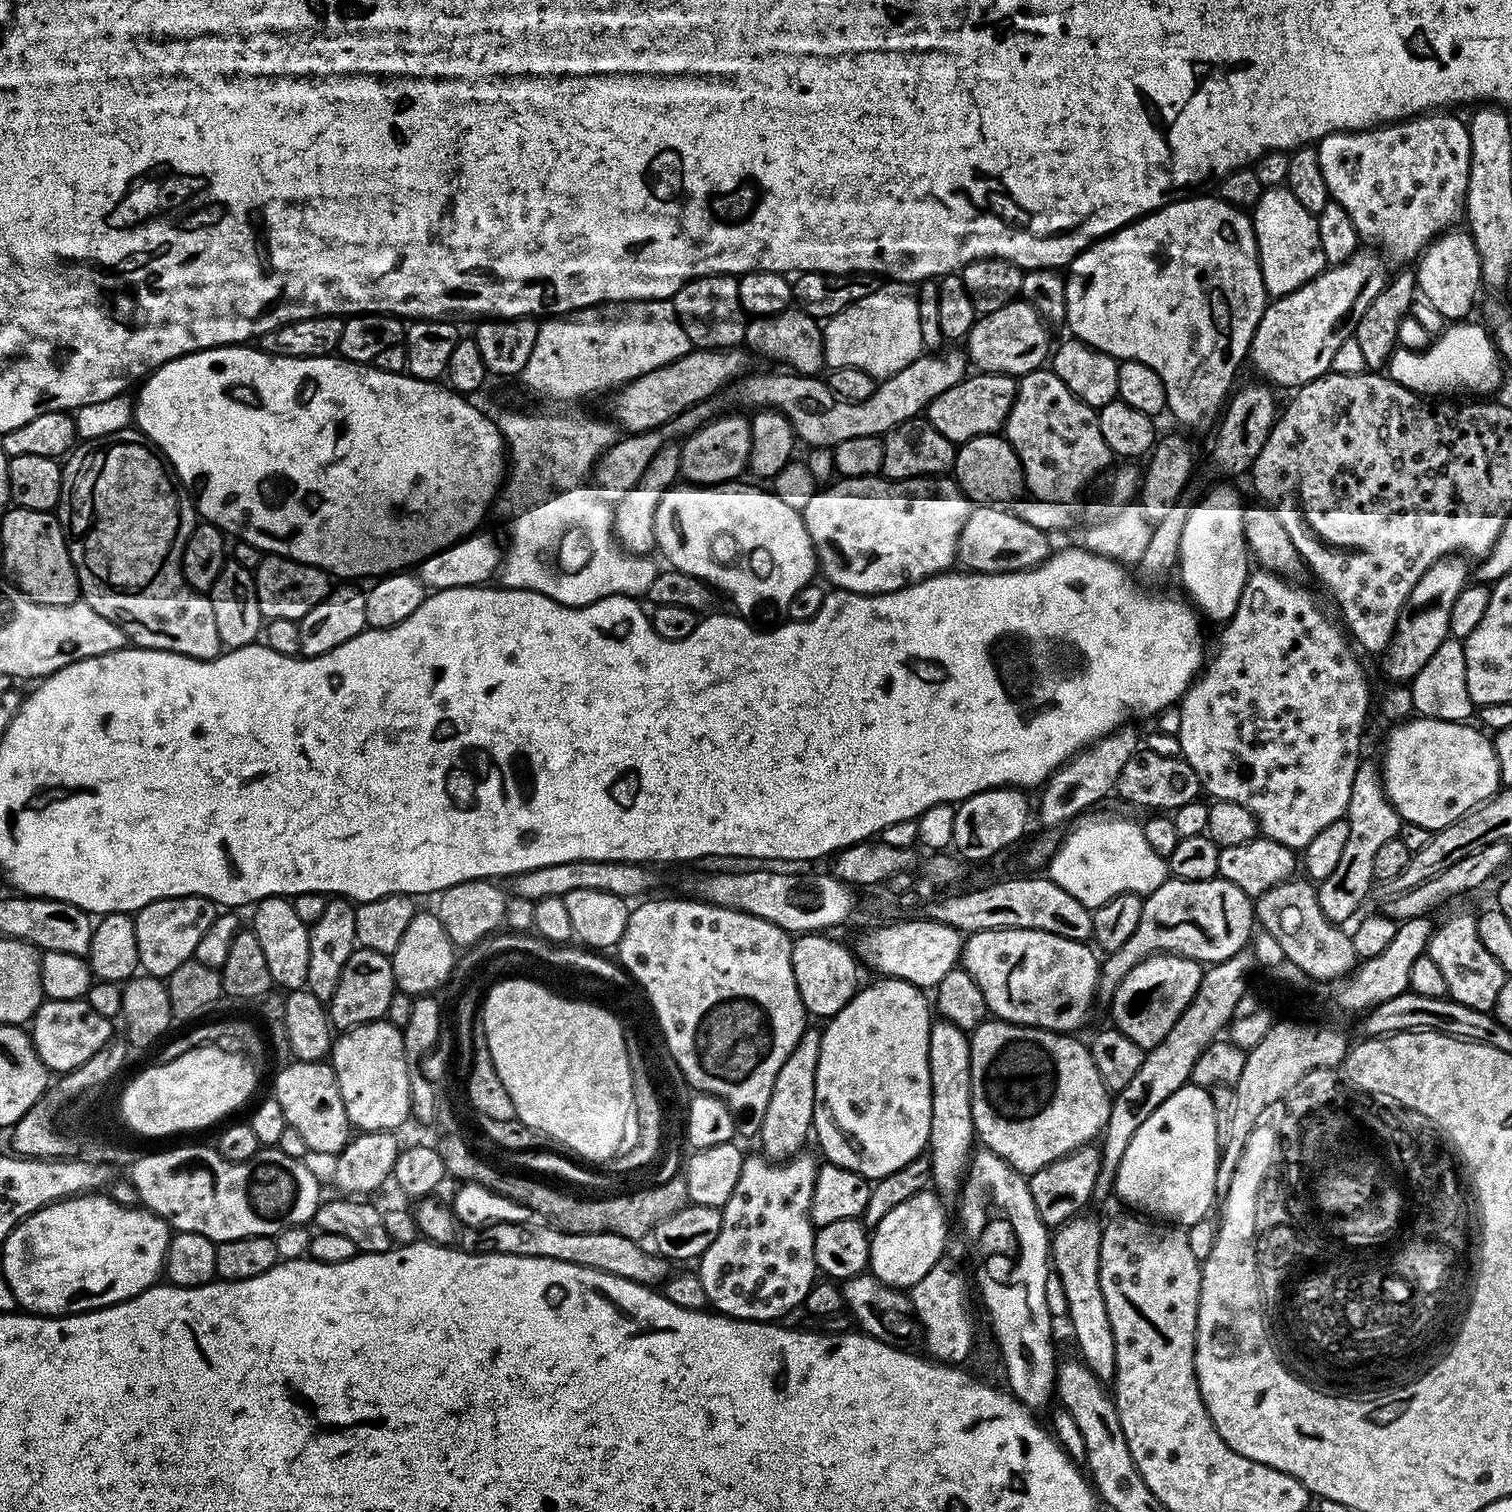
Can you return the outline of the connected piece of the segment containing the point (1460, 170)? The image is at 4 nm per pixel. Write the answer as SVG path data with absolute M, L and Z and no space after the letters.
M1425 114L1411 116L1408 120L1397 120L1394 124L1382 124L1378 128L1367 128L1365 132L1331 132L1324 136L1316 145L1318 166L1322 166L1322 178L1326 178L1326 190L1331 203L1342 206L1346 214L1350 214L1350 222L1354 222L1354 230L1358 230L1361 241L1365 245L1379 250L1385 261L1392 260L1396 266L1408 266L1419 260L1420 253L1442 232L1455 229L1461 223L1466 212L1468 198L1468 179L1470 178L1470 134L1467 123L1463 119L1452 116L1456 114Z

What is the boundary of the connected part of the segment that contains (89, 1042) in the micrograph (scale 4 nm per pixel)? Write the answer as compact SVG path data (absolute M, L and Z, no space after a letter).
M45 999L32 1016L30 1035L38 1058L42 1058L49 1073L63 1074L73 1072L75 1068L82 1066L82 1062L94 1058L94 1054L98 1054L98 1050L102 1050L102 1046L106 1046L113 1039L112 1027L113 1021L98 1014L98 1010L94 1010L94 1006L90 1006L87 999Z

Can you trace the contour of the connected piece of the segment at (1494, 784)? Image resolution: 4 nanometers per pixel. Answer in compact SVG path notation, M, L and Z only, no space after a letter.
M1408 718L1397 723L1393 727L1396 729L1385 738L1382 759L1384 789L1394 810L1398 810L1401 821L1416 823L1429 830L1445 828L1500 791L1502 785L1496 745L1479 727L1471 728L1470 725L1468 722L1455 724L1449 720Z

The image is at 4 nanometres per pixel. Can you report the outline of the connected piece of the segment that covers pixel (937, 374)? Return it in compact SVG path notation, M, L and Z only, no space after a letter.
M936 350L931 354L921 354L892 377L881 379L866 402L839 400L823 379L793 374L788 370L753 371L741 376L734 384L736 400L742 407L748 408L744 410L772 408L781 412L790 422L801 445L808 444L809 449L833 449L850 438L883 437L884 433L894 430L894 426L917 419L928 409L930 402L938 398L938 394L946 394L950 386L958 386L958 382L969 375L970 361L963 351L948 351Z

